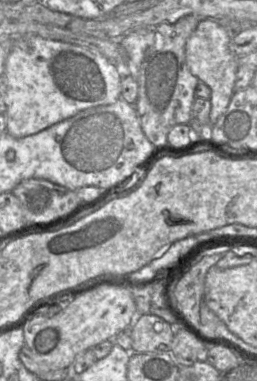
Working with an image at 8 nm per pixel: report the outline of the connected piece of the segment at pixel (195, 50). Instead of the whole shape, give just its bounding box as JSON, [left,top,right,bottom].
[185,19,238,126]

